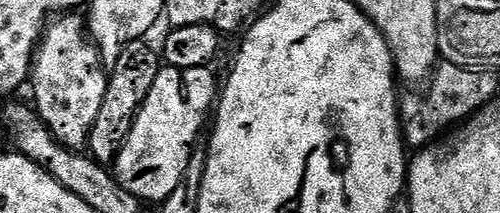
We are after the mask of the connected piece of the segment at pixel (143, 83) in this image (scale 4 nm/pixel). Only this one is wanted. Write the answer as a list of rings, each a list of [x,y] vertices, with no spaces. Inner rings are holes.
[[[147,41],[130,42],[122,48],[118,62],[110,69],[106,100],[102,100],[102,112],[98,112],[98,120],[88,137],[87,149],[91,157],[105,164],[115,163],[120,150],[132,131],[134,120],[146,100],[150,96],[150,88],[154,88],[154,80],[158,80],[158,72],[162,69],[162,58],[147,46]]]

